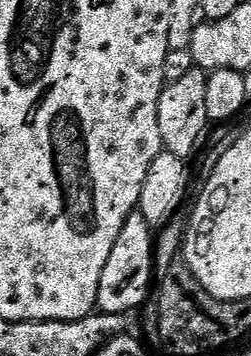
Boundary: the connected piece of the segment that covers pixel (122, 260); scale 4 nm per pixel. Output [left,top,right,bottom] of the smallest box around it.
[96,212,154,314]

